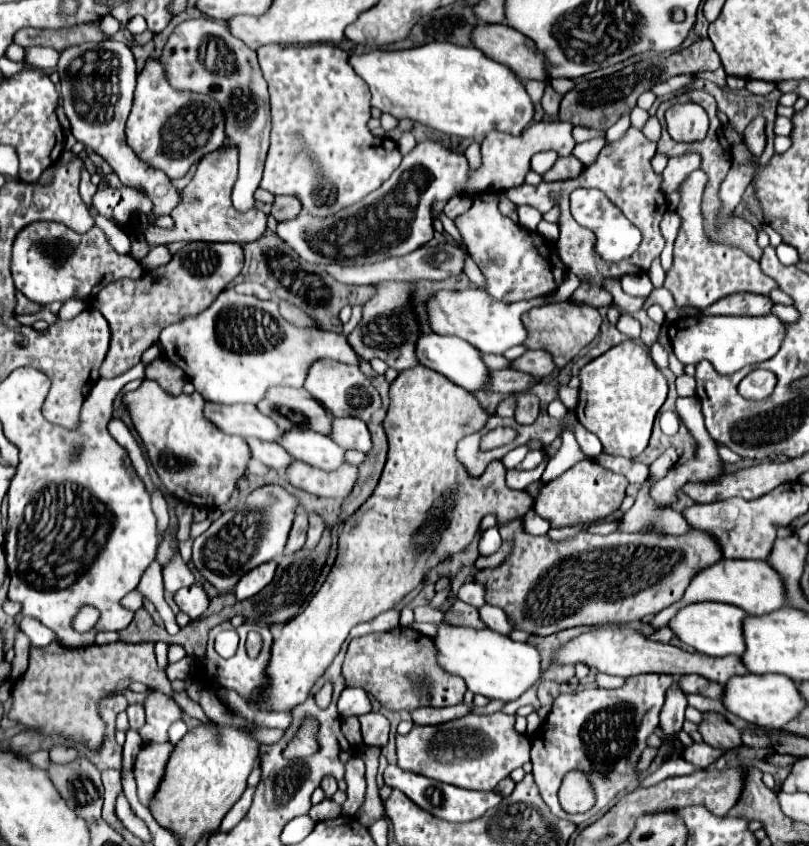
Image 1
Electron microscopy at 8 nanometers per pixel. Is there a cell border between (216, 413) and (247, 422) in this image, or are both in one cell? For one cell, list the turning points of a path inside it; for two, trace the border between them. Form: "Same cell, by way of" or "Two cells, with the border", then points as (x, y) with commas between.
Same cell, by way of (231, 419)

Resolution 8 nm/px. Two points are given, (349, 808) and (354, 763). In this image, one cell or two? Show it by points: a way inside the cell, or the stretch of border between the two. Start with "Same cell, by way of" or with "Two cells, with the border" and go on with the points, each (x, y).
Same cell, by way of (350, 803)

